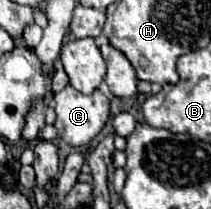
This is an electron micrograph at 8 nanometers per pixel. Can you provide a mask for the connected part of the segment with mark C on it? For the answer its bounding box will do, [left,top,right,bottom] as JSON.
[55,85,111,147]

